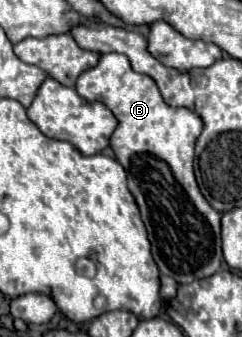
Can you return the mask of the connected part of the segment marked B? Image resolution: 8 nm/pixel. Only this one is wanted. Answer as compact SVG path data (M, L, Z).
M119 53L101 55L97 67L77 79L75 91L87 101L107 105L117 119L111 149L129 175L127 185L141 209L151 253L161 273L183 285L215 275L223 263L221 213L211 209L201 195L193 173L193 149L203 129L201 117L185 107L169 107L155 81L135 73L129 59Z

